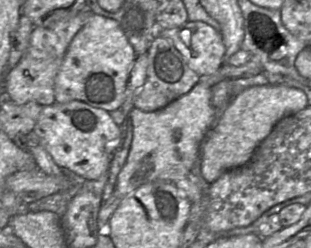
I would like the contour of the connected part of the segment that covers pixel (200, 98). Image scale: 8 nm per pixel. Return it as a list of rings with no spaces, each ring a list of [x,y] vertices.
[[[199,81],[189,92],[160,110],[146,112],[134,106],[130,111],[129,120],[133,125],[133,140],[130,152],[124,167],[118,175],[112,195],[100,205],[98,227],[107,225],[111,215],[118,208],[121,201],[141,185],[153,181],[176,183],[191,172],[195,162],[200,159],[201,145],[216,120],[216,111],[211,103],[211,86]]]

